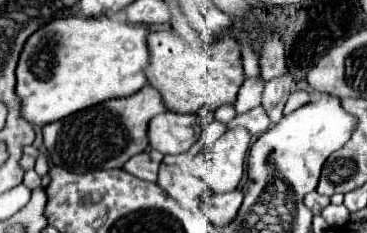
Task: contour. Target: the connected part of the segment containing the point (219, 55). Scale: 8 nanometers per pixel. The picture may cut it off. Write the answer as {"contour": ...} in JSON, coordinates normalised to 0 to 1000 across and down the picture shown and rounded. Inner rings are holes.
{"contour":[[[425,133],[409,142],[403,159],[403,193],[414,219],[414,253],[409,279],[398,296],[403,348],[414,373],[436,382],[447,442],[463,476],[480,485],[540,485],[550,459],[567,459],[578,485],[605,459],[605,451],[632,451],[643,433],[649,382],[665,356],[665,288],[659,288],[659,245],[654,245],[654,193],[638,159],[627,150],[605,150],[589,167],[589,185],[578,193],[550,193],[534,159],[534,142],[523,150],[490,150],[485,133]]]}

